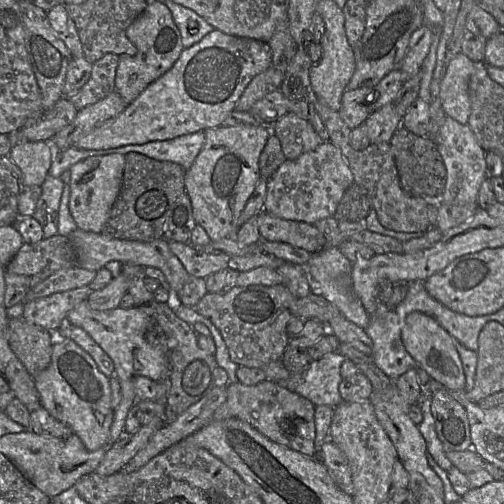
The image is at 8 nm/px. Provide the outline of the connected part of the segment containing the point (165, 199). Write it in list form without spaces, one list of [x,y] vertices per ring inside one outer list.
[[[136,152],[124,156],[121,189],[100,233],[109,238],[140,242],[163,238],[164,226],[173,205],[185,193],[184,176],[187,170],[177,163],[155,160]]]

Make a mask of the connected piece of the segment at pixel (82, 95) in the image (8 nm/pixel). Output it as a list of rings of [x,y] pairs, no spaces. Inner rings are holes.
[[[107,53],[92,63],[89,80],[69,97],[77,110],[94,104],[114,92],[118,60],[119,55]]]

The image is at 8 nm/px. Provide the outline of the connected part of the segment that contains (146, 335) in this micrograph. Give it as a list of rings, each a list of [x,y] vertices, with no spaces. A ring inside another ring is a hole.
[[[85,301],[68,313],[66,323],[84,329],[113,361],[115,375],[120,381],[122,392],[122,399],[119,406],[114,410],[114,419],[110,428],[111,443],[114,443],[125,432],[128,412],[138,402],[135,395],[134,377],[145,376],[160,382],[168,375],[167,336],[147,313],[136,306],[128,309],[118,307],[99,311],[89,307]],[[157,335],[160,335],[161,338]]]

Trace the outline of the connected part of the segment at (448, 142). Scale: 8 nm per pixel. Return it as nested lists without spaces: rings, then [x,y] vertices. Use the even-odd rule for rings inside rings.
[[[446,116],[445,121],[434,137],[434,142],[448,168],[448,179],[443,187],[443,203],[453,205],[477,205],[478,193],[487,176],[486,151],[477,142],[468,125]]]

